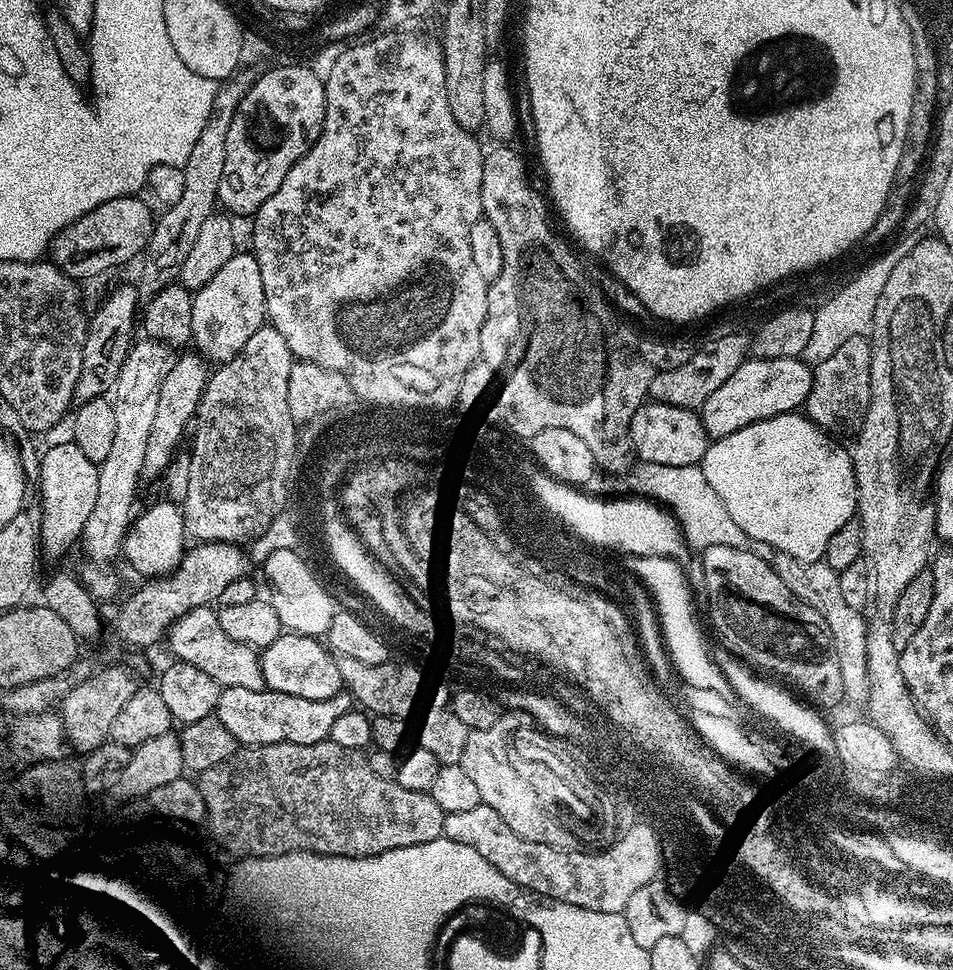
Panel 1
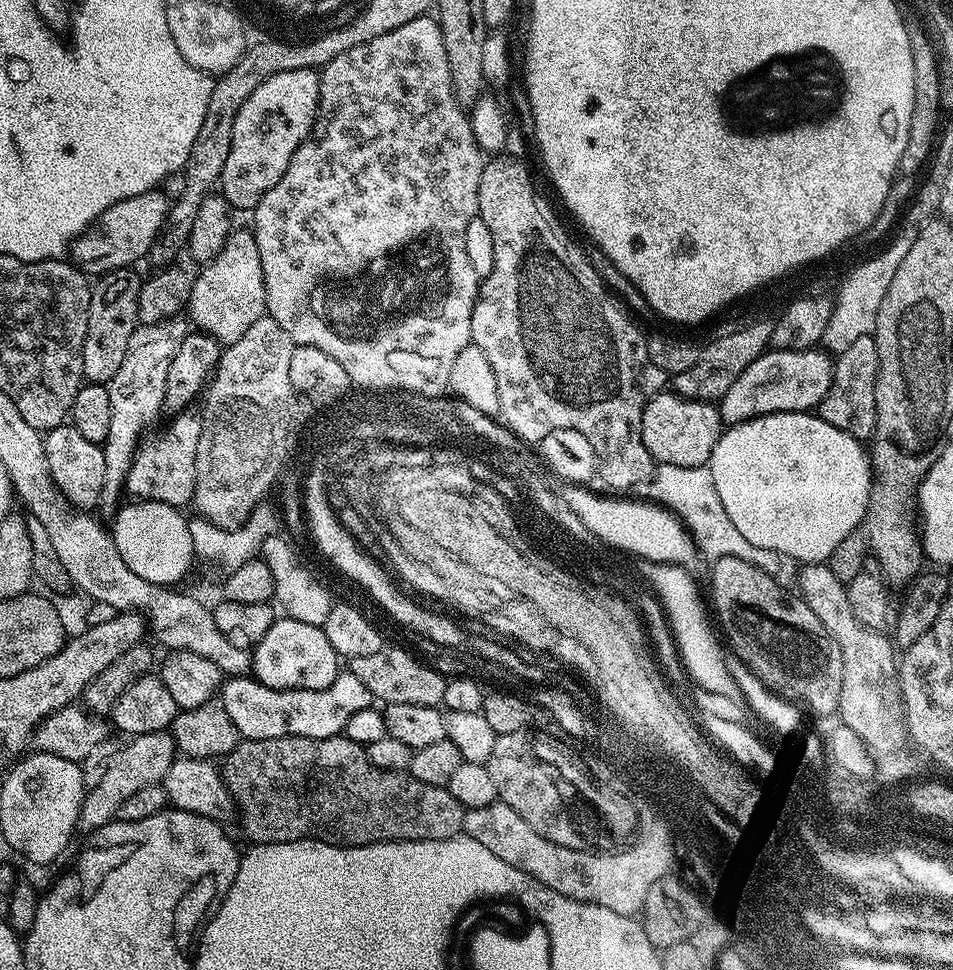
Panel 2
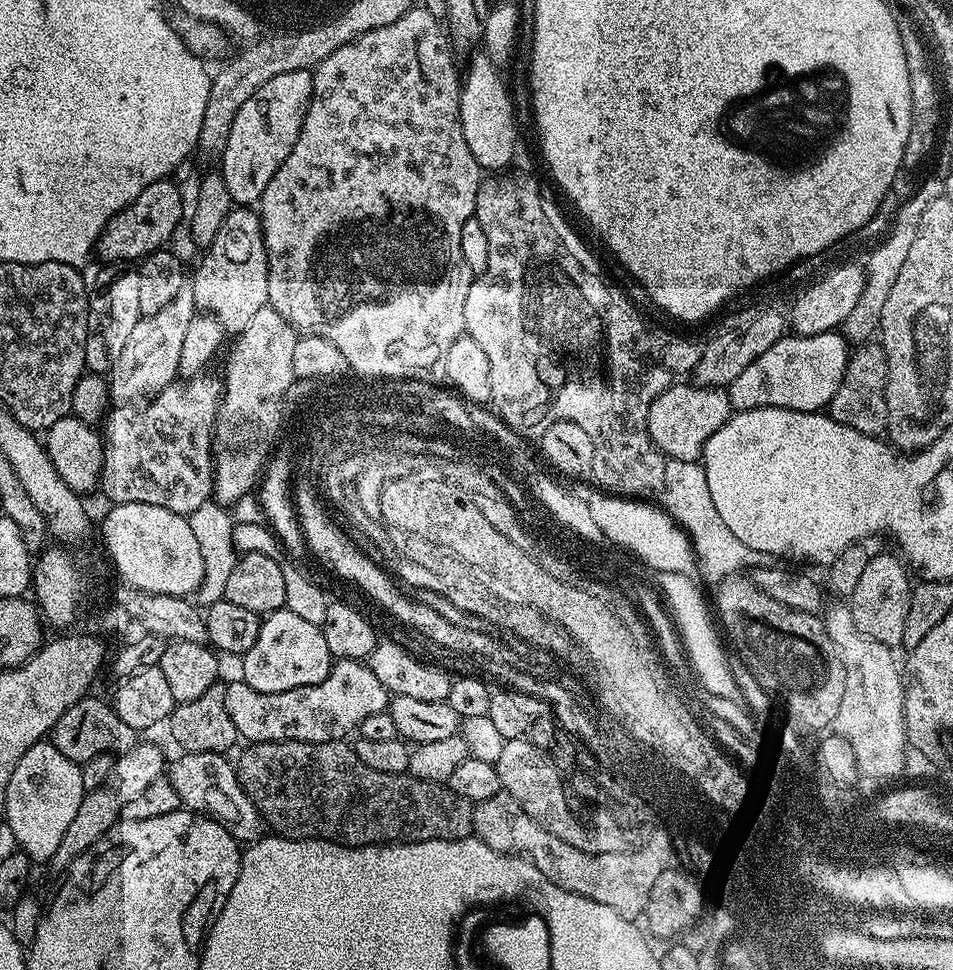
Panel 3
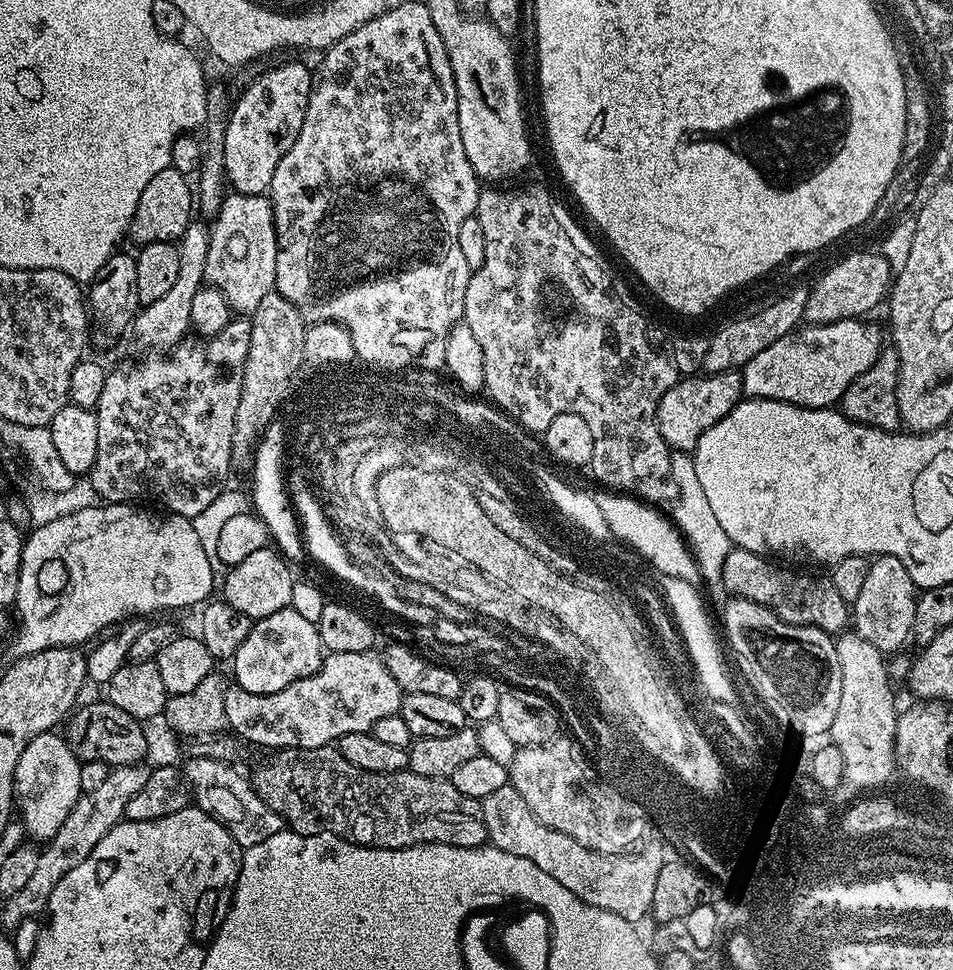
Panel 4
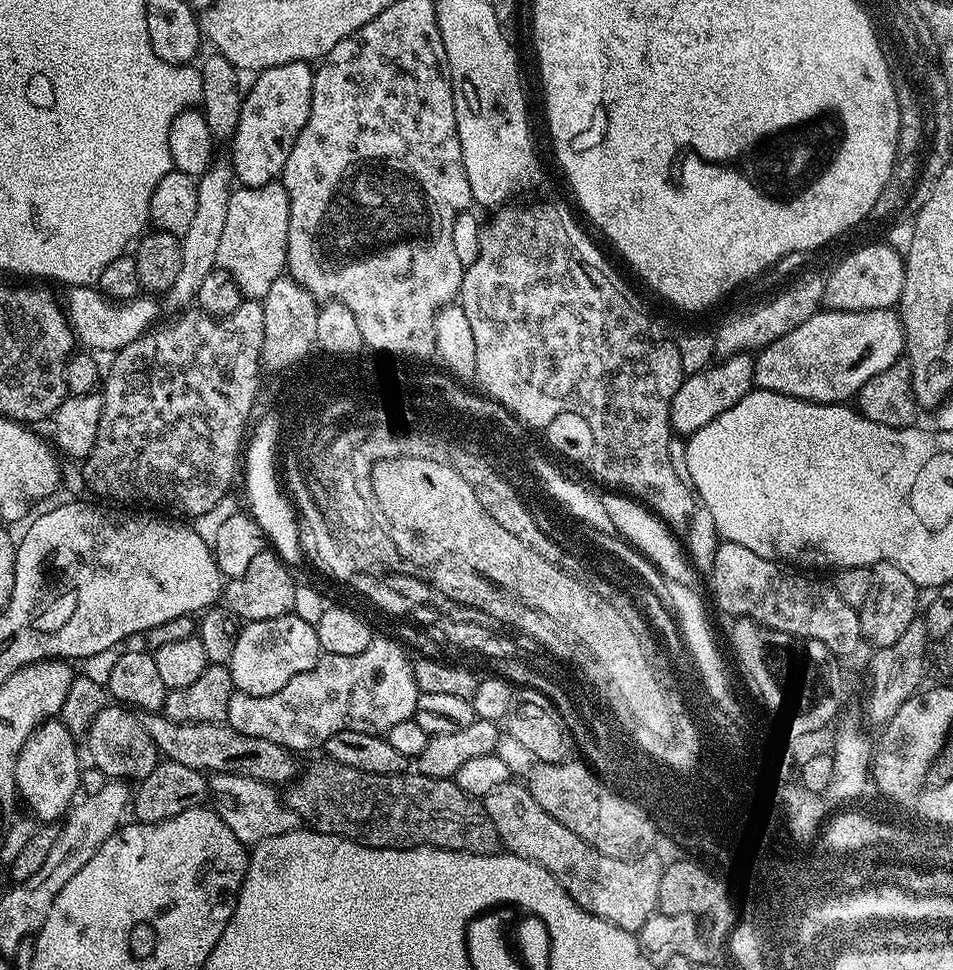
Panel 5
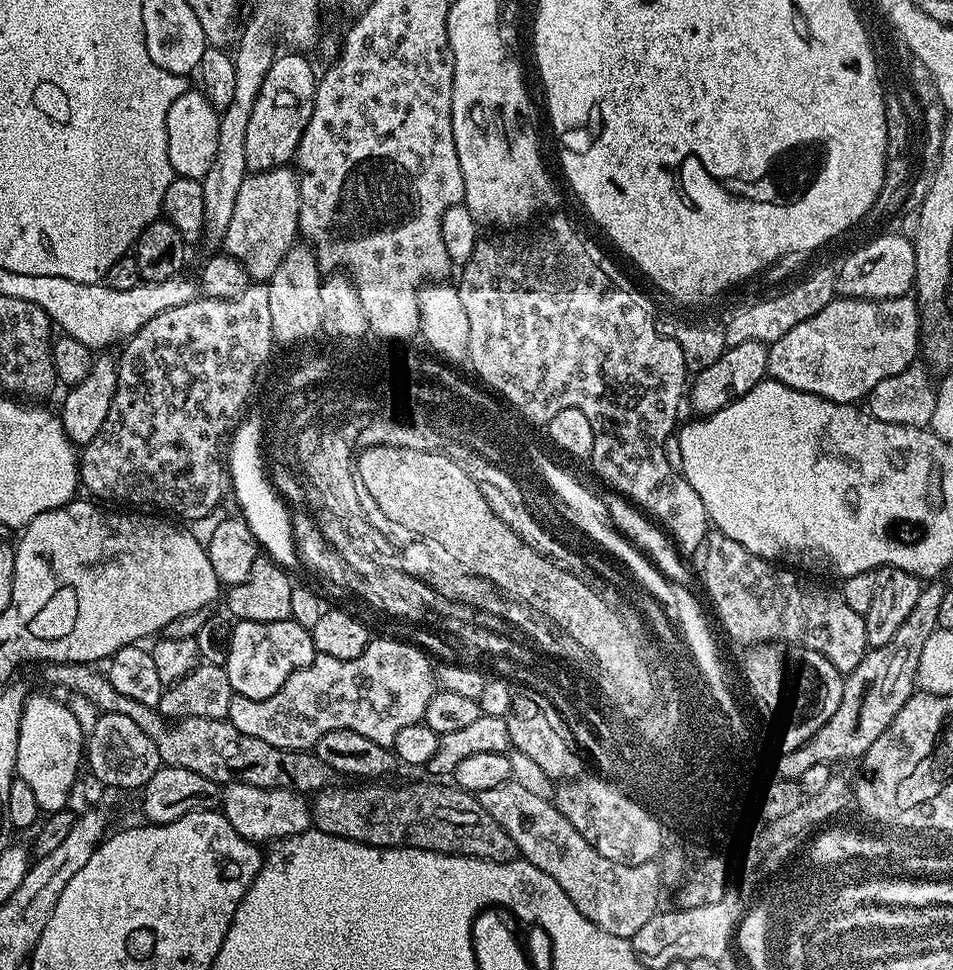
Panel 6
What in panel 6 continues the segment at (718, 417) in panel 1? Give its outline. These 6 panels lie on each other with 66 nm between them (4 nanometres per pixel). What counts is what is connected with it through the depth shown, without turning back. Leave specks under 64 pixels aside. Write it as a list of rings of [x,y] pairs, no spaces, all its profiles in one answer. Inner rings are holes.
[[[911,295],[893,300],[837,298],[770,345],[768,376],[777,385],[785,384],[836,404],[855,405],[868,397],[882,378],[917,363],[921,348],[918,304]]]

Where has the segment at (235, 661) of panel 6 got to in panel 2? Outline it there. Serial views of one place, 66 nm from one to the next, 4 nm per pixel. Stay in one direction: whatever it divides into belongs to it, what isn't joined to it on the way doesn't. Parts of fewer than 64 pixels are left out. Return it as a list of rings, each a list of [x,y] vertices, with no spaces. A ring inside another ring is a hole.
[[[289,616],[273,619],[270,630],[262,634],[250,655],[251,675],[274,690],[326,690],[342,671],[342,658],[334,650],[334,646],[330,646],[330,638],[326,638],[323,627],[310,622],[298,622]]]

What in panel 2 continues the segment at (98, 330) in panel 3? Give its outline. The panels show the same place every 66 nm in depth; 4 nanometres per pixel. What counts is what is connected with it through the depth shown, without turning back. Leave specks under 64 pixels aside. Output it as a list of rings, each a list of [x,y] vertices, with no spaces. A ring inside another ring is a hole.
[[[115,268],[97,280],[100,281],[95,281],[90,298],[86,342],[82,346],[82,370],[85,381],[107,385],[114,374],[118,374],[118,366],[122,366],[122,358],[126,358],[130,334],[140,324],[138,294],[142,276],[132,268]]]

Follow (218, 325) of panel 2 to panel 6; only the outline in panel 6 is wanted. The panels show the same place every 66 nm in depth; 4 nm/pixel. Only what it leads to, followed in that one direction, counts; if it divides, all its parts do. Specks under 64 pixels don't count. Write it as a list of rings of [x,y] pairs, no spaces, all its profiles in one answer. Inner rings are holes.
[[[291,167],[271,168],[265,172],[254,172],[244,177],[242,187],[238,190],[238,199],[234,201],[234,215],[230,217],[230,226],[226,226],[226,234],[222,245],[229,256],[238,258],[248,271],[249,277],[256,282],[267,282],[278,270],[282,258],[291,250],[298,240],[300,223],[300,178]]]

